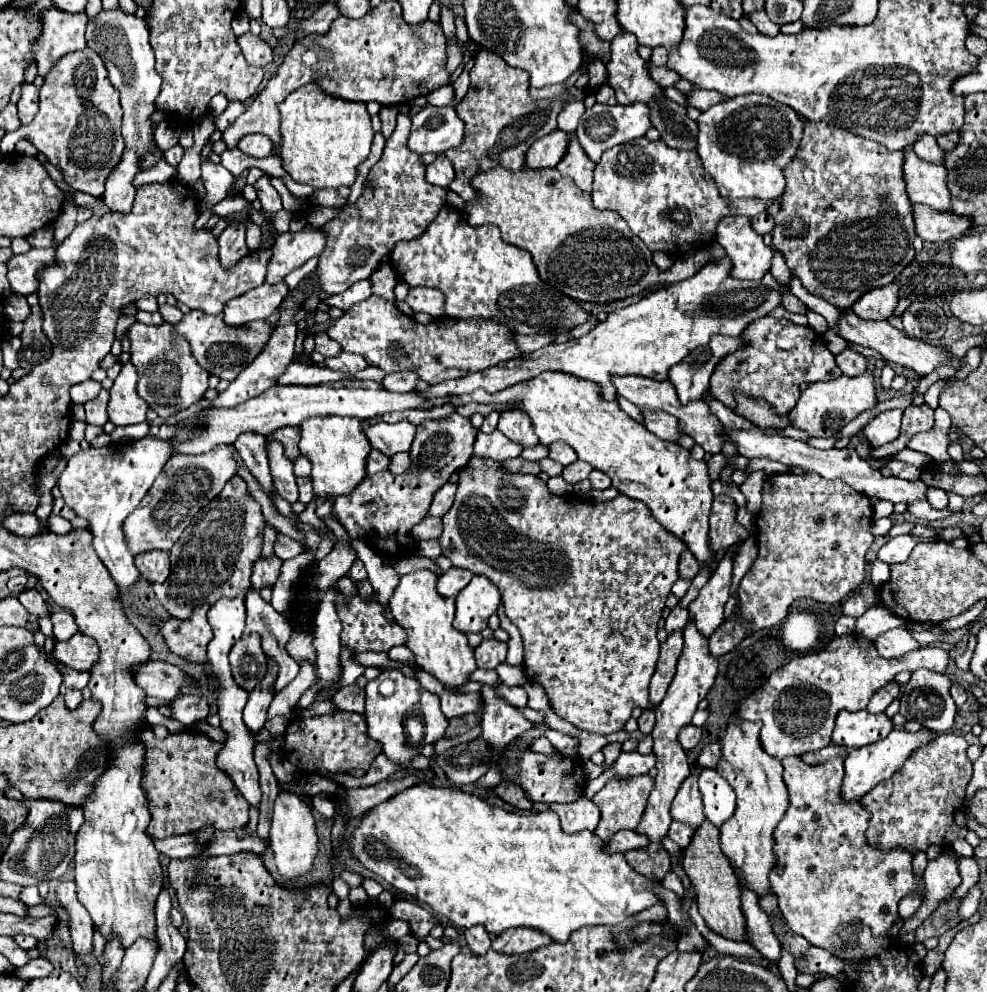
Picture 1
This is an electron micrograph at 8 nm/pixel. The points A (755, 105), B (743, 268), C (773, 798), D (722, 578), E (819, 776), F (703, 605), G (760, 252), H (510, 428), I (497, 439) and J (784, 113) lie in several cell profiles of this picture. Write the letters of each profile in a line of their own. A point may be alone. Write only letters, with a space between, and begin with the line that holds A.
A J
B G
C
D F
E
H
I

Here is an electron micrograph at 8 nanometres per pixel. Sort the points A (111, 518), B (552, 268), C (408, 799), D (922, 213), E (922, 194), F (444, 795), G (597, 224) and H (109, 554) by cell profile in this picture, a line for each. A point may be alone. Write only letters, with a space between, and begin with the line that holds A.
A H
B G
C F
D
E

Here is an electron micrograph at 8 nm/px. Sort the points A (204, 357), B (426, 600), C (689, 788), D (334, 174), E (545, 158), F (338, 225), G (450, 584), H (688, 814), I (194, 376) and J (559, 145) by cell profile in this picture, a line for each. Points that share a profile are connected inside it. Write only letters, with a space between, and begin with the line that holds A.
A
B
C H
D
E J
F
G
I

